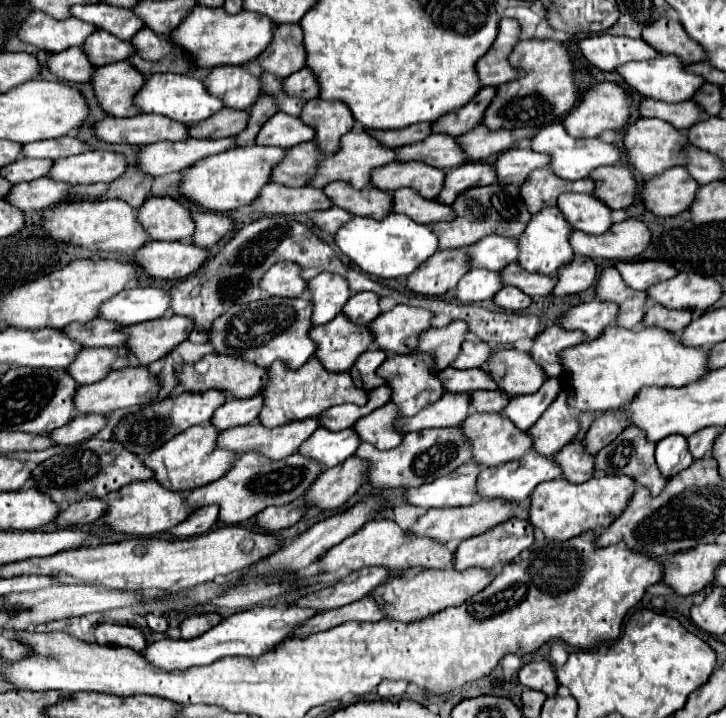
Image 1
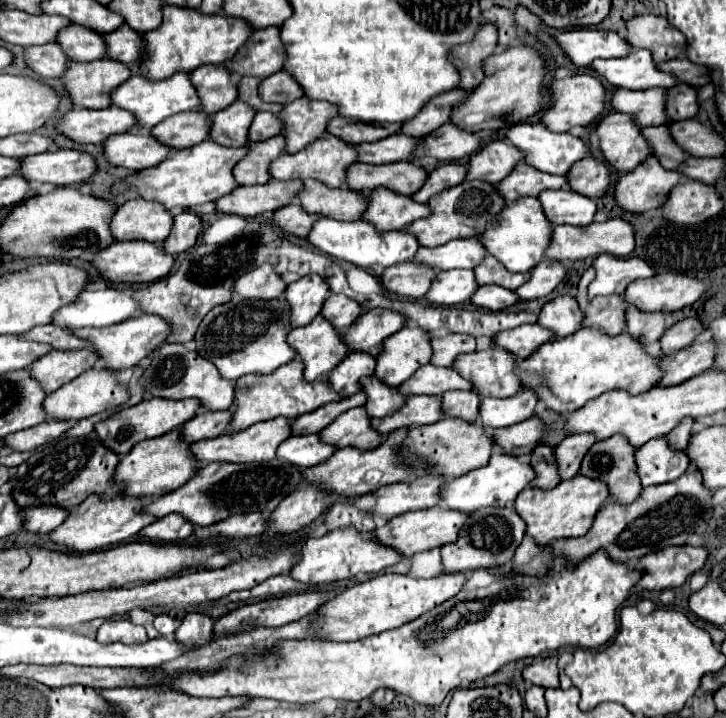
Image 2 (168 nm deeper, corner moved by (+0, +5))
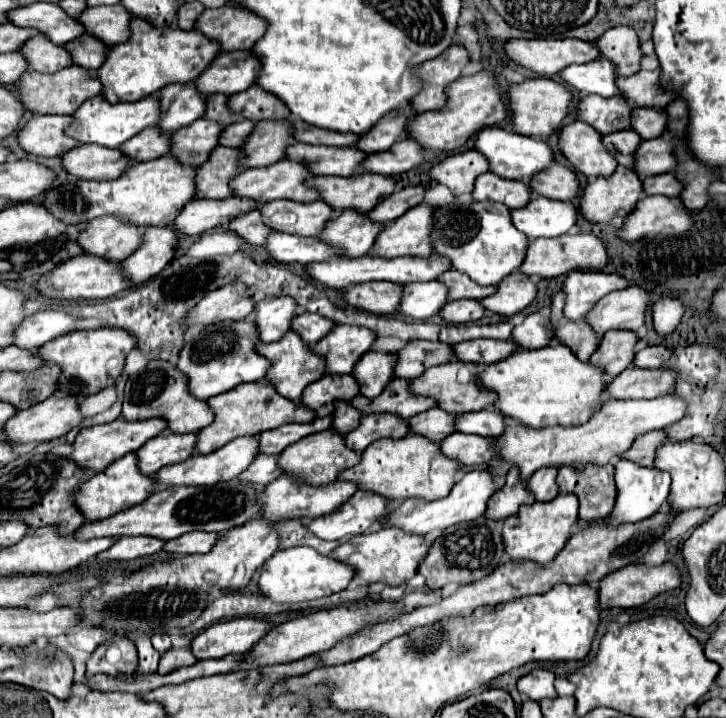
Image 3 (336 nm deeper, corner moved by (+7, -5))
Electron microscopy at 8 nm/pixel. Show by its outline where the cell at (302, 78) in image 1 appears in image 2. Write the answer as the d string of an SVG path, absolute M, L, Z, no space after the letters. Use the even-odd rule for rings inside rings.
M280 70L280 72L264 78L260 84L260 98L266 102L290 104L292 100L298 100L302 96L304 96L302 86L286 70Z

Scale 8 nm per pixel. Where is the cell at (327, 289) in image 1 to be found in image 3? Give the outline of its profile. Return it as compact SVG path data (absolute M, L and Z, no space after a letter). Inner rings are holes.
M289 296L265 298L255 304L253 324L257 326L257 336L261 342L275 342L291 330L291 318L295 316L297 302Z

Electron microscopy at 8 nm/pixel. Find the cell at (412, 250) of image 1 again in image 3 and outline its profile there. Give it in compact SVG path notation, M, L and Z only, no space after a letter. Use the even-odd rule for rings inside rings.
M271 232L265 242L265 252L281 264L309 264L321 262L331 256L341 256L337 248L329 248L319 238L303 238L283 232Z

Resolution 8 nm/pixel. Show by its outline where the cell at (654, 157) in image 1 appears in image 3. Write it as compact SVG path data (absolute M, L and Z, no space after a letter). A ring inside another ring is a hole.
M581 120L561 128L559 148L571 166L585 176L611 176L617 168L617 160L601 142L601 134Z

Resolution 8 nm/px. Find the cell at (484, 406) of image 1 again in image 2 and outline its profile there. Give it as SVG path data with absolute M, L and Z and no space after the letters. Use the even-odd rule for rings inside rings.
M474 390L468 392L446 392L442 396L442 410L452 418L464 418L468 422L476 422L480 414L480 394Z

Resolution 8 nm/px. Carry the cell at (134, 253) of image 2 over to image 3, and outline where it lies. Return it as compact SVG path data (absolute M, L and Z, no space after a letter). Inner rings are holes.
M81 254L77 258L69 258L61 262L61 266L53 268L51 272L43 274L35 288L45 296L53 300L105 300L121 290L129 290L129 280L121 276L121 266L117 262L105 262L103 258L97 256L87 256Z

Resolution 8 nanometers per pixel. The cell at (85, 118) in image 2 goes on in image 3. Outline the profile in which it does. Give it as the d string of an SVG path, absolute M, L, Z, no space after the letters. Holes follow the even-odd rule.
M33 116L17 134L19 146L35 156L59 156L77 146L77 140L65 134L71 116Z

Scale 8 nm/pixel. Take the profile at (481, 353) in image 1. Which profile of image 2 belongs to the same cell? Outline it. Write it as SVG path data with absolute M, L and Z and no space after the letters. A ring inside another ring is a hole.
M448 334L444 338L434 338L432 348L434 348L432 364L448 368L456 362L456 356L474 352L476 340L472 336L464 336L464 334Z

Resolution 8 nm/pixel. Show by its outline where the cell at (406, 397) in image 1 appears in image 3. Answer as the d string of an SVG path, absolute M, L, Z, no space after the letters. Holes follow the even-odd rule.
M337 402L335 406L335 412L333 412L333 426L331 430L339 432L339 434L347 434L349 430L357 428L359 424L359 418L361 418L361 412L351 408L347 402Z

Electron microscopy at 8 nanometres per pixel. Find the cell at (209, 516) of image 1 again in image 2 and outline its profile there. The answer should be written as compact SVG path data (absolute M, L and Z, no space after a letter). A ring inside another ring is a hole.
M168 514L140 532L154 542L178 542L194 534L194 524L180 514Z

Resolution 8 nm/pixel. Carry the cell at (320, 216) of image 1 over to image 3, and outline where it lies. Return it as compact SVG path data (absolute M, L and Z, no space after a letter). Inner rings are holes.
M251 210L249 214L243 214L241 218L233 218L233 222L229 222L227 230L233 234L239 234L239 238L243 238L251 246L263 246L267 234L271 232L263 224L259 210Z

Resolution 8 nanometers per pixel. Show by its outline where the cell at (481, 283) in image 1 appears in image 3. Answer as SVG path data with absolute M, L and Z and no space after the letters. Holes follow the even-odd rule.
M409 282L403 284L403 298L399 312L413 320L427 320L437 314L447 302L447 286L433 282Z

